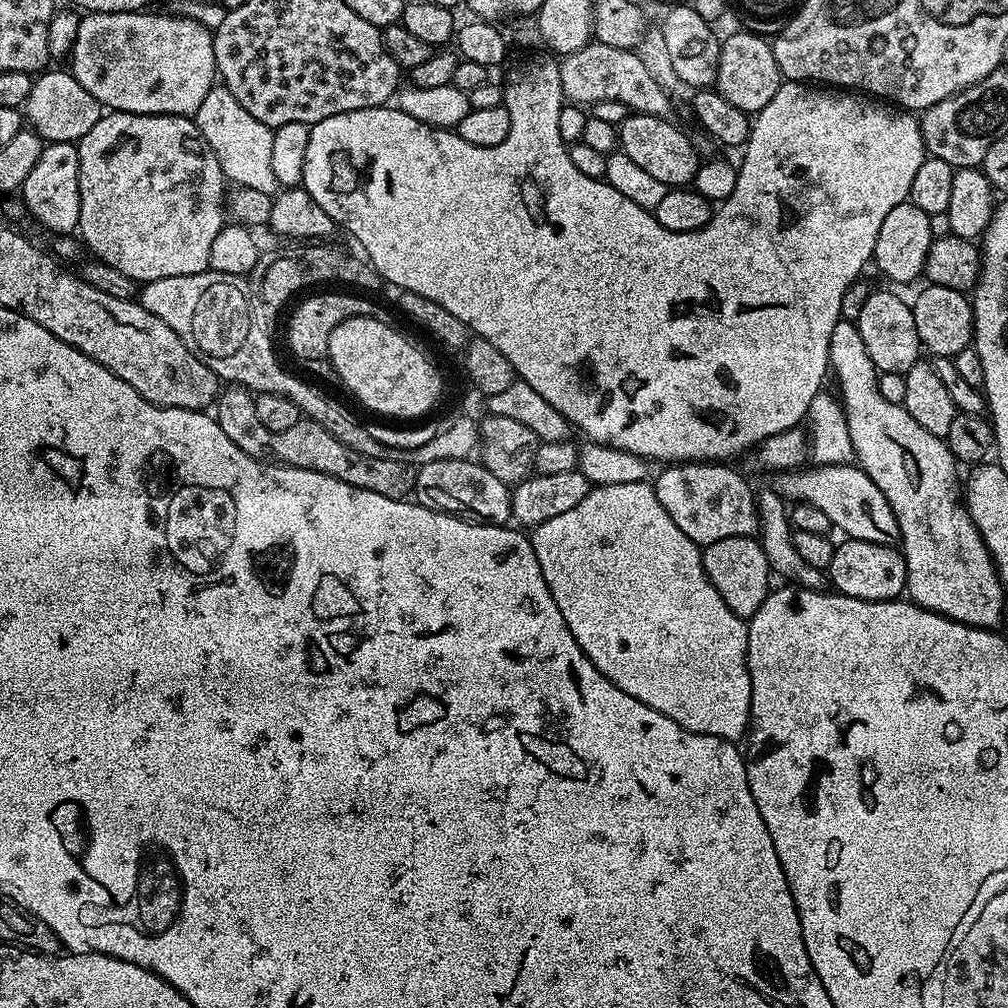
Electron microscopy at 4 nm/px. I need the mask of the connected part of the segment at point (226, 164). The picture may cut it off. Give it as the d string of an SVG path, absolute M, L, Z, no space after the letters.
M213 86L202 101L202 106L198 106L194 119L200 136L206 138L210 150L214 150L218 158L218 166L222 166L225 177L231 183L233 180L233 185L269 194L277 191L271 160L273 129L251 116L228 88Z

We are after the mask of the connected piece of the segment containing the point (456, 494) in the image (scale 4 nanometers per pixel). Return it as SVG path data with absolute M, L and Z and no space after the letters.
M475 459L435 460L419 465L414 489L415 503L434 512L451 512L461 518L471 518L485 524L507 525L512 520L512 494L509 485L503 484L483 463Z

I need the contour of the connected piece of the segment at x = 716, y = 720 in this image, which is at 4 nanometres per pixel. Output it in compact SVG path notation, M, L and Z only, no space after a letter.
M645 481L629 482L625 485L602 485L593 487L592 491L578 502L578 506L565 510L550 522L542 522L538 527L531 529L530 539L532 549L538 558L538 566L542 566L542 578L546 578L546 586L558 602L558 611L562 618L566 618L566 626L570 634L574 634L574 642L586 654L586 658L596 660L600 656L620 656L620 676L612 664L599 665L600 673L612 680L618 690L630 694L630 698L642 698L646 706L658 710L658 714L666 714L678 726L698 734L710 734L723 740L740 742L745 739L750 727L750 713L752 710L752 683L748 673L748 625L745 617L734 614L726 602L722 602L722 594L714 590L710 578L704 569L704 554L701 545L695 544L678 526L674 526L674 518L662 510L662 502L658 502L656 489Z

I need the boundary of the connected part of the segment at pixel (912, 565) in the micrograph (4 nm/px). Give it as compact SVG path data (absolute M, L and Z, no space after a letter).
M840 319L830 334L828 362L831 371L840 379L839 395L842 399L846 422L850 426L850 442L854 442L855 463L886 494L894 518L898 518L900 531L899 547L904 554L908 571L907 599L920 608L937 612L951 620L968 624L971 628L997 627L996 623L1004 616L1004 596L996 564L979 530L974 526L967 507L962 499L962 476L956 473L958 461L952 456L941 437L930 434L905 410L903 404L895 404L880 393L880 376L870 354L866 354L866 345L862 343L862 334L858 334L855 323Z

